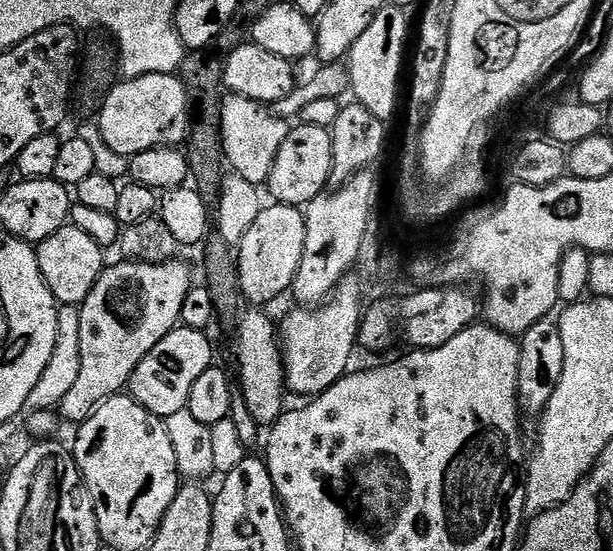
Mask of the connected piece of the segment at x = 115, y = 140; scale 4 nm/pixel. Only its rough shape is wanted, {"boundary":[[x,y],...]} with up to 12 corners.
{"boundary":[[145,74],[103,97],[102,147],[130,158],[187,139],[178,75]]}

